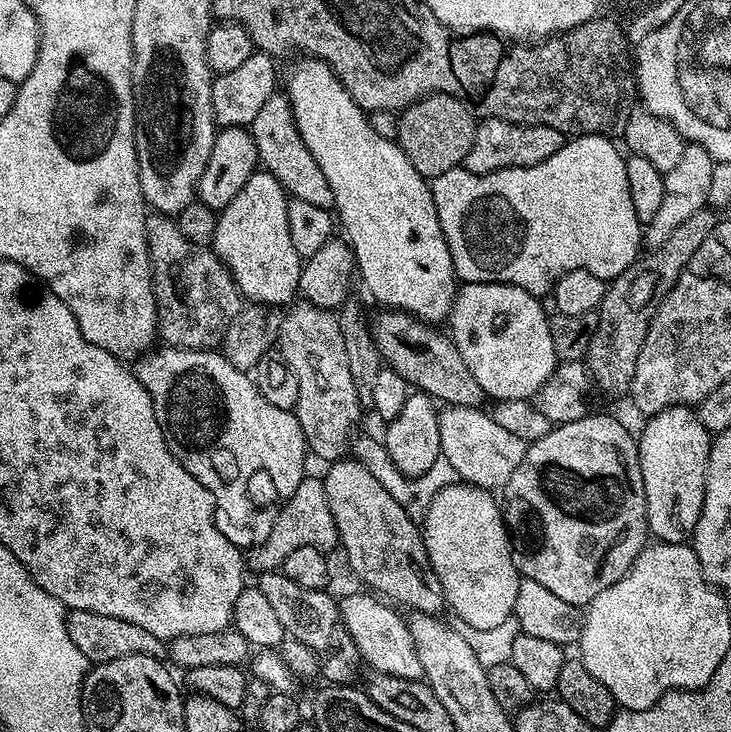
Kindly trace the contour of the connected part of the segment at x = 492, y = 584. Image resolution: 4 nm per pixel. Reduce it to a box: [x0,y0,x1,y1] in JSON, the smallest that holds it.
[422,482,522,629]

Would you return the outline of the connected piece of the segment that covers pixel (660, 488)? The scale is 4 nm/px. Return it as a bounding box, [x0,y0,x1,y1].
[638,406,712,544]

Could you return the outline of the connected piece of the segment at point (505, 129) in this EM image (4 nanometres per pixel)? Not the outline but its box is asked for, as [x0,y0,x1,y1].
[462,119,565,176]

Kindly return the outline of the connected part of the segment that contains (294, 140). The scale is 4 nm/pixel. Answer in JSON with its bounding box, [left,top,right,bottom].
[250,94,336,210]

